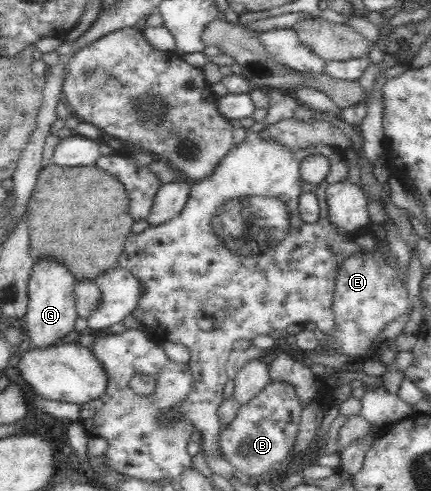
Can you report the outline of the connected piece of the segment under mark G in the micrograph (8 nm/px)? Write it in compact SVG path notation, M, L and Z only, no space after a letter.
M42 255L33 259L28 279L28 303L24 321L28 339L33 347L52 347L66 333L74 330L74 319L78 316L75 304L75 277L57 259Z

